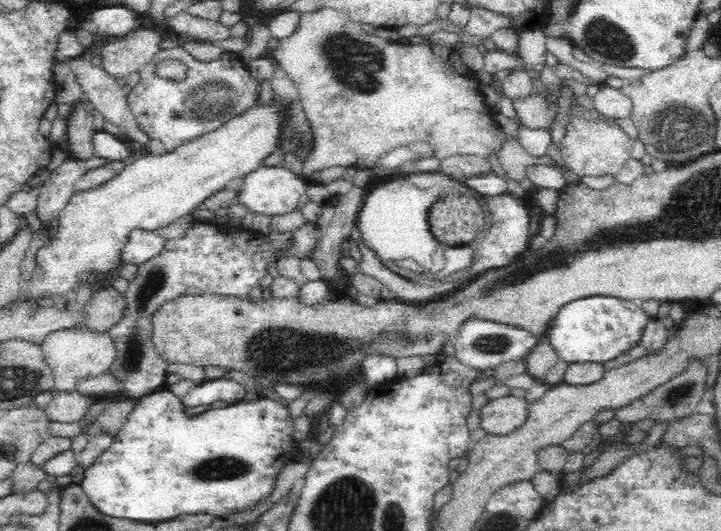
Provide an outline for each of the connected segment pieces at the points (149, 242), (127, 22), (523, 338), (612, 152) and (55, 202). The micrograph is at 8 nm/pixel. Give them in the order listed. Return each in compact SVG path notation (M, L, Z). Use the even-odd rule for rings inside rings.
M132 228L125 244L121 246L120 258L124 263L138 264L140 260L148 260L148 256L160 252L164 238L148 228Z
M123 5L98 7L91 15L98 33L110 36L124 36L140 26L139 17Z
M476 319L464 323L460 332L459 336L453 340L456 356L459 356L464 364L486 369L498 366L500 362L506 360L526 356L540 342L542 337L521 326Z
M584 92L574 96L568 110L569 122L560 142L562 160L578 177L610 174L615 176L632 154L632 138L626 134L618 116L600 112L595 96Z
M68 153L64 162L54 172L48 174L46 182L42 184L38 196L38 206L34 211L38 220L46 225L49 225L52 220L58 221L64 206L68 205L75 194L77 181L82 174L86 170L104 165L106 162L106 159L101 159L96 155L86 160L70 156Z

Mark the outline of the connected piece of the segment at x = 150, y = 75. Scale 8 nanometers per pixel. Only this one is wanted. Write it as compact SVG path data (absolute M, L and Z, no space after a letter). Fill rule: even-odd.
M183 45L168 50L160 49L150 62L139 70L140 81L127 95L127 103L132 114L151 138L160 140L165 152L192 140L200 134L210 132L222 122L230 120L258 98L260 80L254 79L239 54L223 51L220 56L204 61L194 56ZM162 60L180 60L184 63L184 76L159 76L156 64Z

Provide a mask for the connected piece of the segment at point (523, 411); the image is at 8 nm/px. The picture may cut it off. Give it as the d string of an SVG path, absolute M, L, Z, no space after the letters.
M526 397L494 398L481 409L481 426L488 432L508 434L526 422L530 402Z

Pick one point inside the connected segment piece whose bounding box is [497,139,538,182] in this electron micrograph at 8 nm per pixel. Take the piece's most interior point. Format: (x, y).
(514, 159)

